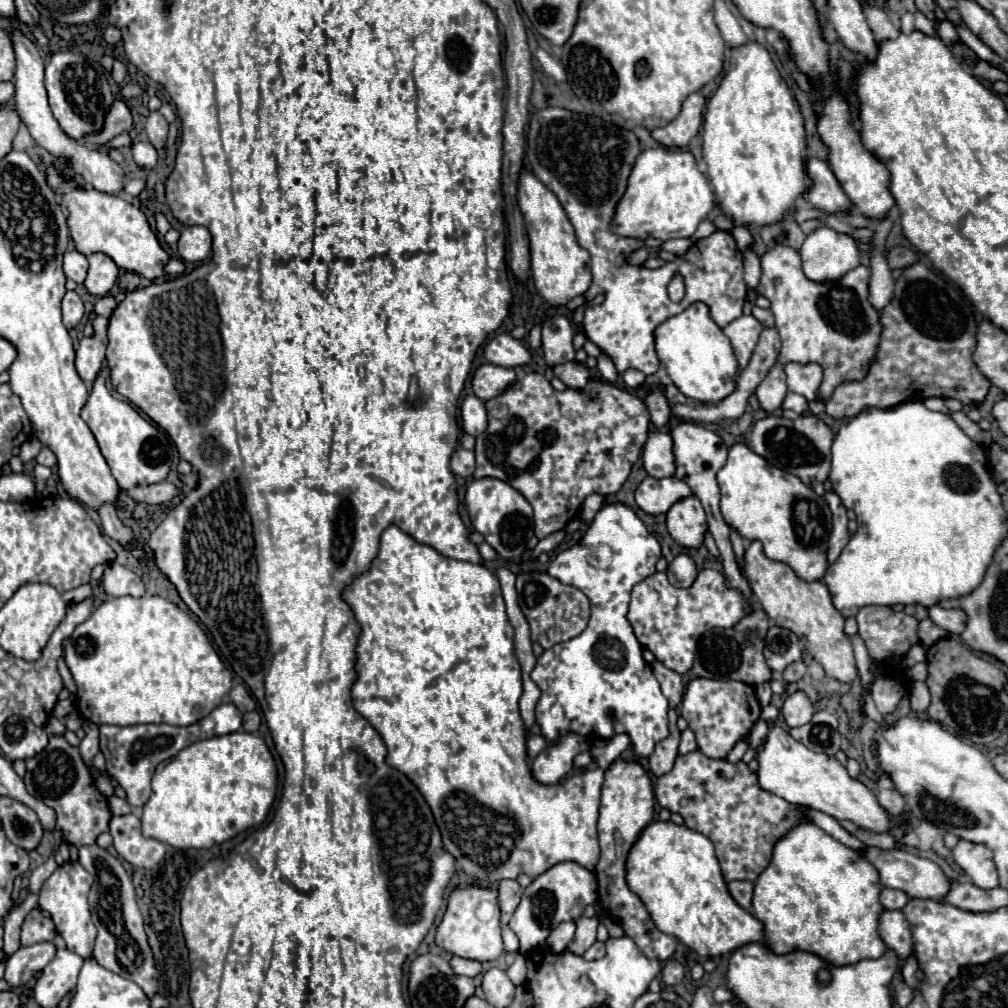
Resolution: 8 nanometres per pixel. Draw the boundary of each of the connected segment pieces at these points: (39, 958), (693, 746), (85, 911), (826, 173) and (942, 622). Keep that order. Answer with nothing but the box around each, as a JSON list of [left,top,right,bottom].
[[5,942,55,986],[679,728,697,754],[39,862,95,958],[803,158,851,214],[929,606,965,634]]

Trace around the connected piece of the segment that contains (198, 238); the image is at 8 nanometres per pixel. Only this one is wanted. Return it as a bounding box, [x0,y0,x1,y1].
[179,226,211,262]

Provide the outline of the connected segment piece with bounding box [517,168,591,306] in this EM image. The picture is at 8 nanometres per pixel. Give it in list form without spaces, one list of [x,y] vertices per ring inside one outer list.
[[[521,168],[519,172],[517,202],[531,242],[531,274],[535,288],[551,306],[565,306],[571,298],[583,294],[591,284],[587,250],[577,244],[573,224],[569,222],[557,196],[527,168]]]

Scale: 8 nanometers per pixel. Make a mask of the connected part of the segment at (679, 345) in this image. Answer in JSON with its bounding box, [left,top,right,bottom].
[655,304,739,404]

